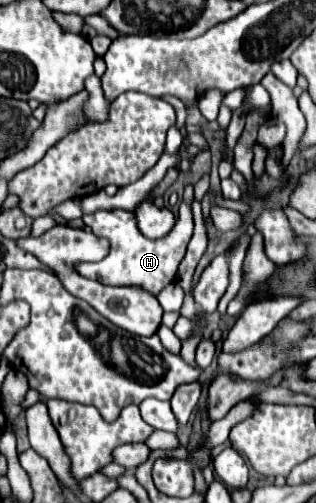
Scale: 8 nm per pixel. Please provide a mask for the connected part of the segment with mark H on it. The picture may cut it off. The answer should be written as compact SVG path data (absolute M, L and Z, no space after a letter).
M186 200L180 202L178 220L170 234L166 234L160 240L150 240L140 234L136 226L134 212L126 210L96 210L94 214L86 214L84 224L92 228L92 232L100 238L106 238L110 242L110 252L100 262L78 262L76 272L84 278L98 280L102 284L116 284L116 286L140 286L142 290L150 292L152 296L158 296L168 282L174 282L178 276L178 266L186 254L186 246L194 232L194 218L192 208Z

